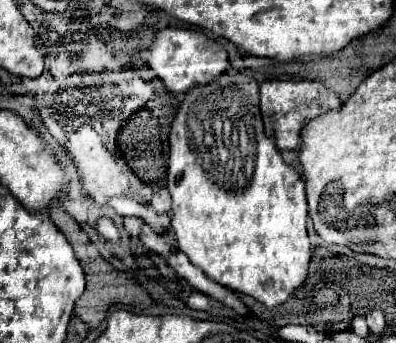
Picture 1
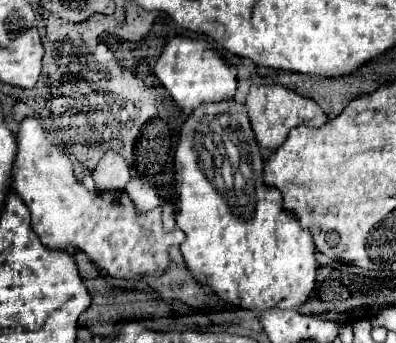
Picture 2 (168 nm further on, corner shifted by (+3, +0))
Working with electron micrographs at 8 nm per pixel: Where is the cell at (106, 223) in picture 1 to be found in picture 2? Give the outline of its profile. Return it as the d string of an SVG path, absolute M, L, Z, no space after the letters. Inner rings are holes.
M24 118L18 124L18 132L16 132L16 160L12 164L12 180L10 186L20 194L20 198L24 200L24 204L28 206L30 214L32 214L32 230L40 236L40 240L50 246L50 248L60 248L66 250L68 246L80 248L84 250L92 262L100 264L100 268L104 268L110 276L116 278L140 278L142 274L162 274L168 266L168 254L166 250L170 246L174 246L174 232L164 234L162 230L162 206L138 214L130 202L130 198L124 192L92 192L86 190L74 176L72 170L72 162L70 158L56 148L46 132L42 130L40 122L36 118Z

